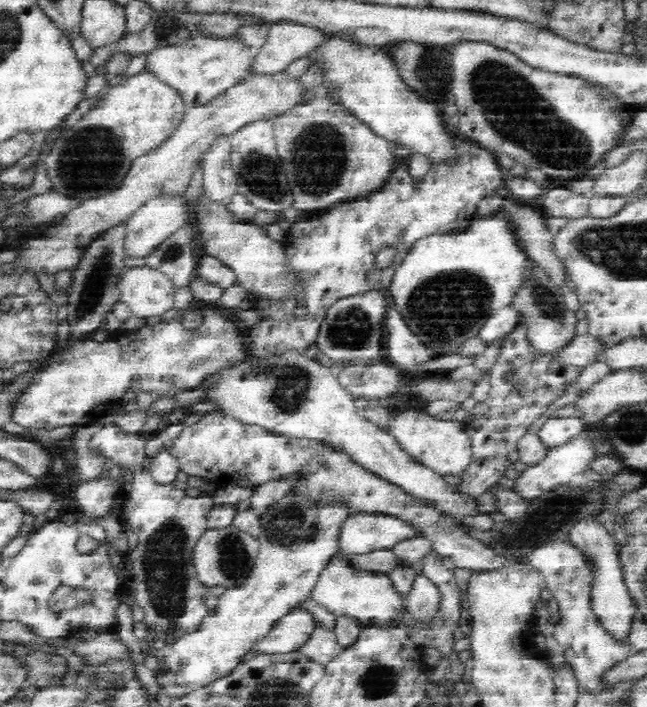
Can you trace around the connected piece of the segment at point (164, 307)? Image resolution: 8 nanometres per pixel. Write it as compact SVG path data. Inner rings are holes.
M134 262L124 276L120 299L135 315L161 317L167 310L176 308L178 288L174 277L141 262Z

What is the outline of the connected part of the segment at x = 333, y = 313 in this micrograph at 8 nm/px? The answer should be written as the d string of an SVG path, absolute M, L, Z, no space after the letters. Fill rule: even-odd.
M364 289L334 301L321 322L318 347L339 362L367 362L381 356L381 332L385 302L381 289Z

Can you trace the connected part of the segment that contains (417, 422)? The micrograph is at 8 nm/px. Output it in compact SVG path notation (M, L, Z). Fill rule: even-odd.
M404 410L398 412L392 420L391 434L400 443L400 446L410 453L416 462L433 468L437 473L444 476L458 476L464 479L466 474L472 470L474 464L474 449L470 435L463 430L458 422L448 420L442 421L432 419L424 412L418 410Z

